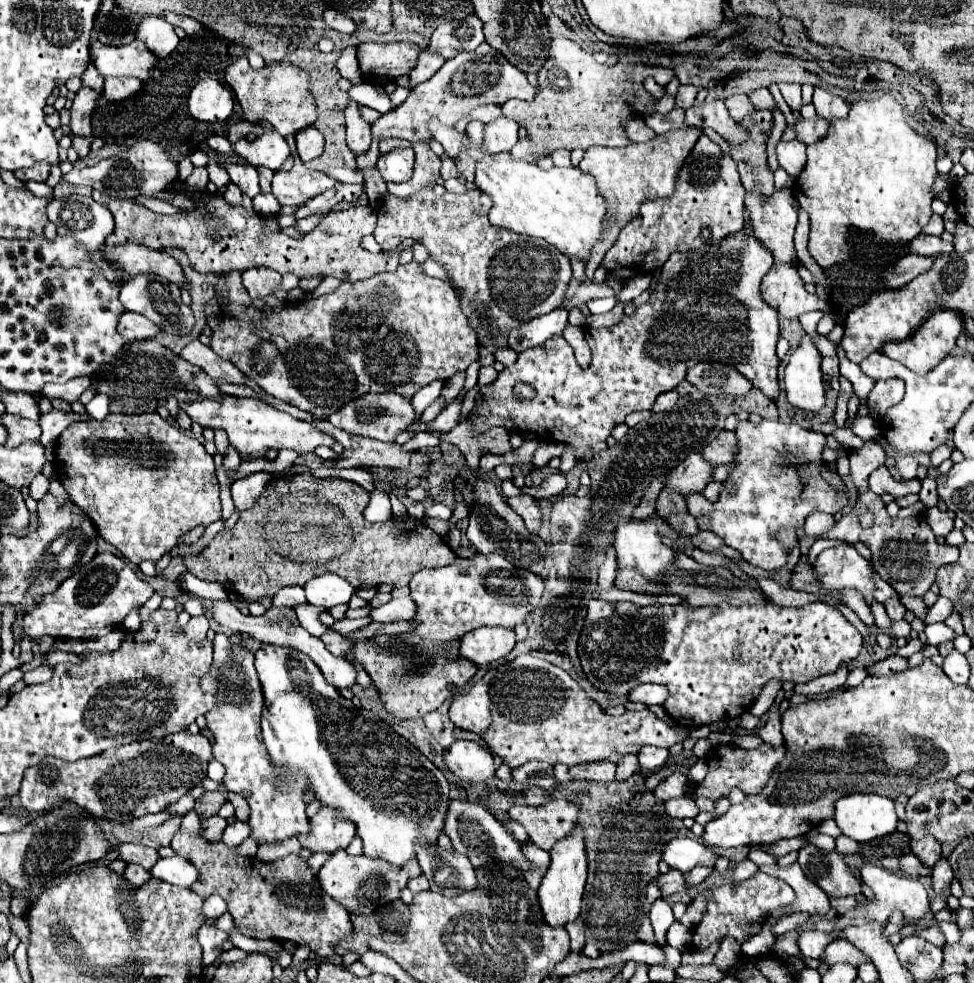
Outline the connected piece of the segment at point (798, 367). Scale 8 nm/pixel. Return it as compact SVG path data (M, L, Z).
M806 335L802 339L802 345L790 355L790 363L786 365L784 385L786 385L786 397L788 401L804 411L820 411L824 407L824 379L820 373L820 351L812 345L810 337Z

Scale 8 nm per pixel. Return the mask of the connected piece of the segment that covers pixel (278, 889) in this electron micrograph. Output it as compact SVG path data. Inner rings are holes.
M184 831L176 833L172 839L172 849L176 855L192 861L196 865L200 877L198 881L190 887L194 893L200 897L210 897L210 895L220 895L226 901L228 913L232 915L234 923L238 927L250 927L256 931L258 939L274 939L274 941L294 941L298 945L310 947L320 959L328 959L334 955L334 947L346 939L352 933L352 923L348 911L344 911L342 905L338 905L332 897L328 897L322 889L320 883L316 881L316 875L310 871L306 865L306 859L300 855L288 855L282 857L274 863L262 863L258 859L252 859L252 865L238 865L240 857L236 857L232 847L226 847L222 841L220 843L208 843L200 835L188 835Z

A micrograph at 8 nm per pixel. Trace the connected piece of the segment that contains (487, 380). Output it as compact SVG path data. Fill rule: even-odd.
M480 367L480 377L478 377L478 385L484 387L484 385L490 385L494 383L498 377L498 371L494 367Z

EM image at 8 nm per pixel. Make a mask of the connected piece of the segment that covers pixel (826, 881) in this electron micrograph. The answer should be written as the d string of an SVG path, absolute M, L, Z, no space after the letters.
M804 845L798 851L798 865L802 867L804 875L830 897L862 895L862 883L854 877L842 855L836 851L824 851L814 845Z

